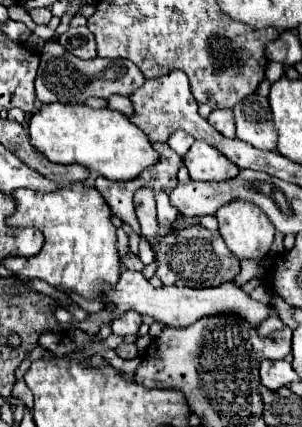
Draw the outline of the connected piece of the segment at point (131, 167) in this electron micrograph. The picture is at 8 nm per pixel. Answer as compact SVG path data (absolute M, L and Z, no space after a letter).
M44 104L32 114L28 124L30 142L56 164L80 164L96 176L108 180L138 178L148 166L158 162L158 152L148 142L148 136L128 120L128 116L108 110L90 108L82 104Z

